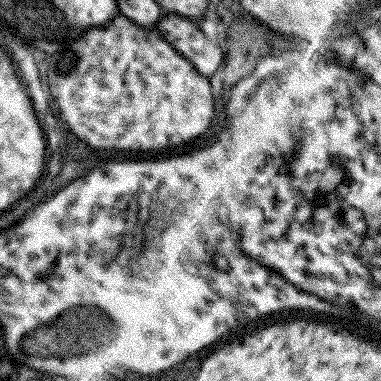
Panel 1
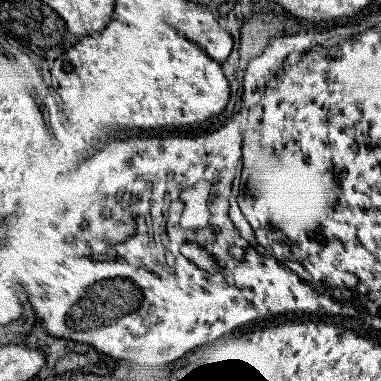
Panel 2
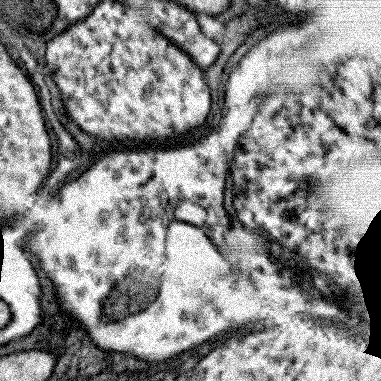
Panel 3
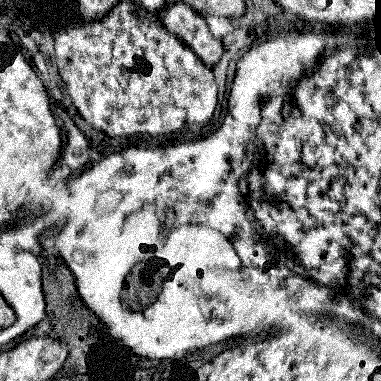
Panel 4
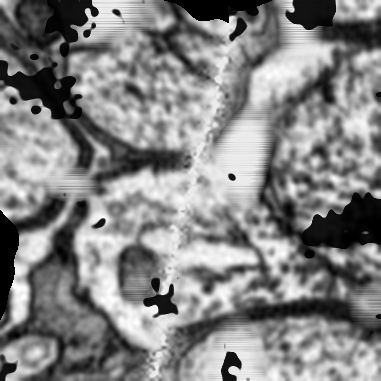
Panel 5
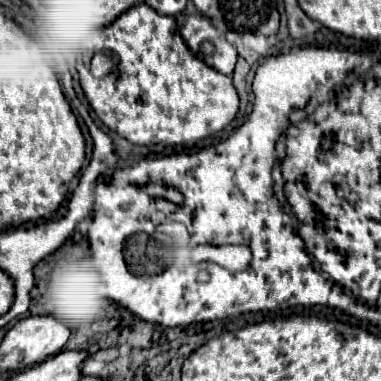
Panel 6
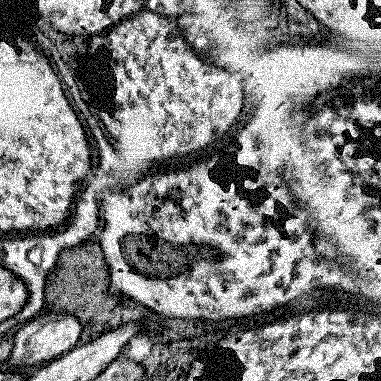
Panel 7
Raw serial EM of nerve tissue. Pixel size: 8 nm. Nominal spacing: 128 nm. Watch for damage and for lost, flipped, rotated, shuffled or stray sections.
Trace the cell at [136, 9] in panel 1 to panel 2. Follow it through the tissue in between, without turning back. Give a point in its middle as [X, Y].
[134, 5]

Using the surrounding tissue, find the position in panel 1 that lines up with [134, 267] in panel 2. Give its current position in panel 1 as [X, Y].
[122, 280]

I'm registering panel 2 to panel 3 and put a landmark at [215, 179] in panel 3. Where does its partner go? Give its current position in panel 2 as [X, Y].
[235, 169]

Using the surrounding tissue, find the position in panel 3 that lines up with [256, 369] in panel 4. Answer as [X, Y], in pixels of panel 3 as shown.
[256, 357]

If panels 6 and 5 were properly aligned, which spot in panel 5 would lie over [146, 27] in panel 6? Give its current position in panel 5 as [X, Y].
[139, 45]

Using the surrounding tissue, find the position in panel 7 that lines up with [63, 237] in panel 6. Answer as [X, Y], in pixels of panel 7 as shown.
[65, 243]

